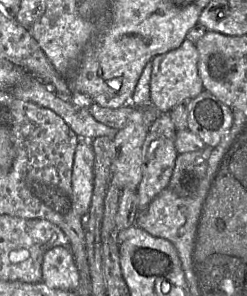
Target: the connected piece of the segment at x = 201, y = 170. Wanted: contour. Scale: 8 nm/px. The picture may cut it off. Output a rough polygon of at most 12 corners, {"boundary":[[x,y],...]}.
{"boundary":[[211,148],[178,153],[169,188],[194,195]]}

